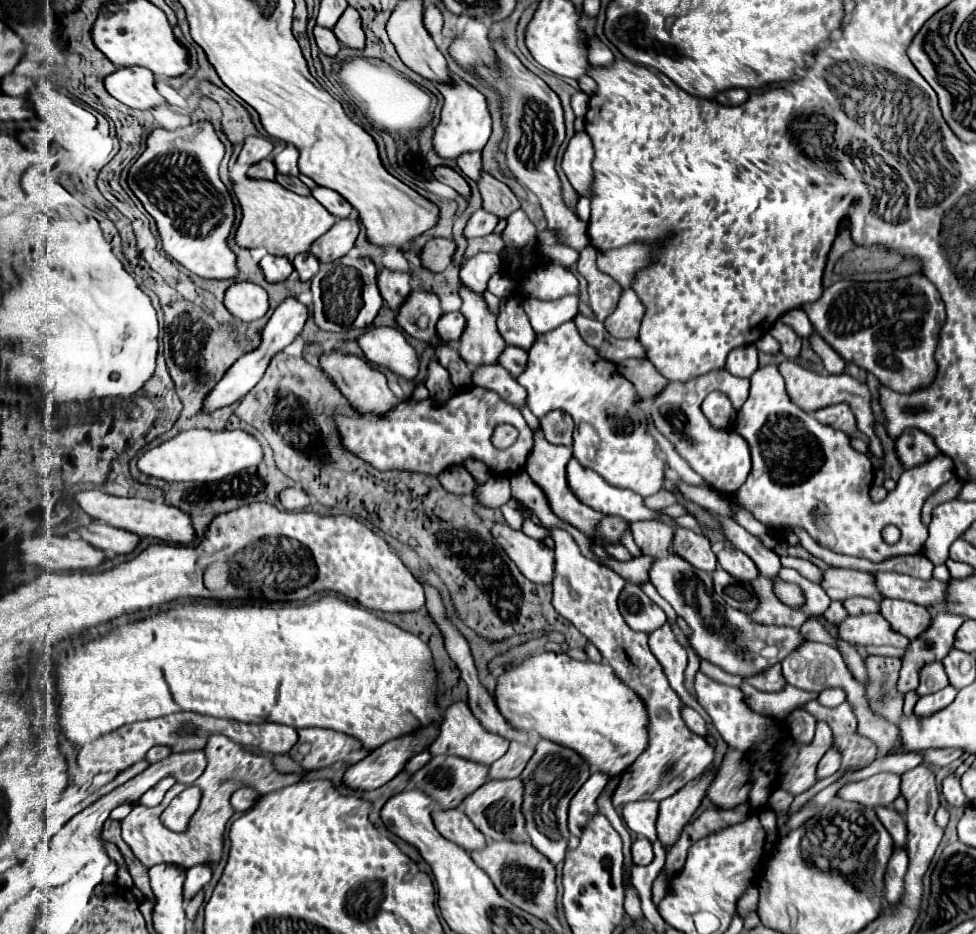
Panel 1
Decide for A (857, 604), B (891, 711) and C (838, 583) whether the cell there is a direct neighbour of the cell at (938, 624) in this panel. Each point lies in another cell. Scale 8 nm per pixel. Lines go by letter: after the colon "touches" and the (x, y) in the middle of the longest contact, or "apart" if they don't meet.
A: apart
B: touches (898, 679)
C: apart

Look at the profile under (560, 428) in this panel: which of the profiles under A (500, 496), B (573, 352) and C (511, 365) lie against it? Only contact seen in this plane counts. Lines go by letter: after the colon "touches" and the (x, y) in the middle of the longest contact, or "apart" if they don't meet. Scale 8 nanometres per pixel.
A: apart
B: touches (570, 416)
C: apart

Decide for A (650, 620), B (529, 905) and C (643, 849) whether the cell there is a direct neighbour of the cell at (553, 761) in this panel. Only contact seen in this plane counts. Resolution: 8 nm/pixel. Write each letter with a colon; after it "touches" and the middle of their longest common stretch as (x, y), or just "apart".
A: apart
B: touches (543, 854)
C: apart

